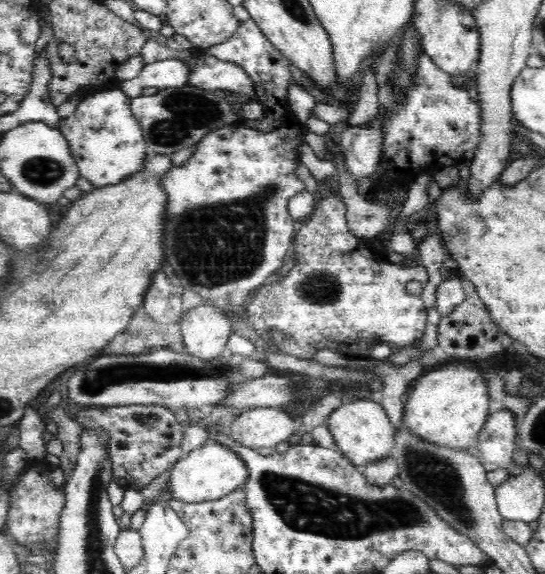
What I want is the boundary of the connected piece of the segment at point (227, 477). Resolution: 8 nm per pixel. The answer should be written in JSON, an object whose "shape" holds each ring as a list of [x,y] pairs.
{"shape":[[[208,441],[205,445],[185,454],[169,470],[170,497],[177,501],[216,500],[241,488],[248,479],[248,468],[243,458],[232,449],[227,449],[215,441]]]}

